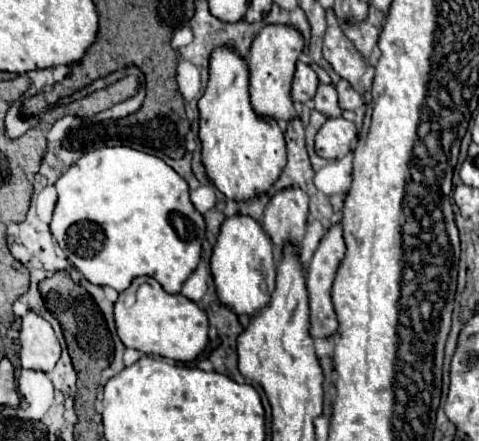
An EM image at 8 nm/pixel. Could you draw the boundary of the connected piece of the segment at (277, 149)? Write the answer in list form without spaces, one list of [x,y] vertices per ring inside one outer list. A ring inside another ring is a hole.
[[[219,48],[211,54],[209,84],[199,98],[199,140],[205,172],[227,200],[245,202],[259,198],[283,172],[283,132],[275,120],[257,118],[253,112],[249,104],[249,72],[233,48]],[[267,122],[273,122],[273,126]]]

